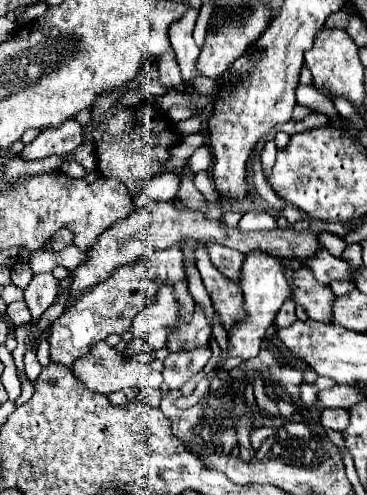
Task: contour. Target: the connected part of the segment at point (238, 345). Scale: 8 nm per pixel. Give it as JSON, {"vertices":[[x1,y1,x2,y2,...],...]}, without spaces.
{"vertices":[[263,252,247,254,245,262,243,262,241,290,243,290,243,296,245,296,247,318,243,320,243,324,233,326,233,330,229,332,229,356,239,356,243,360,249,360,249,358,255,358,259,354,265,330,273,324,281,304,287,298,291,298,291,290,289,290,289,284,285,280,285,276,283,276,279,258,275,258,271,254,263,254]]}

